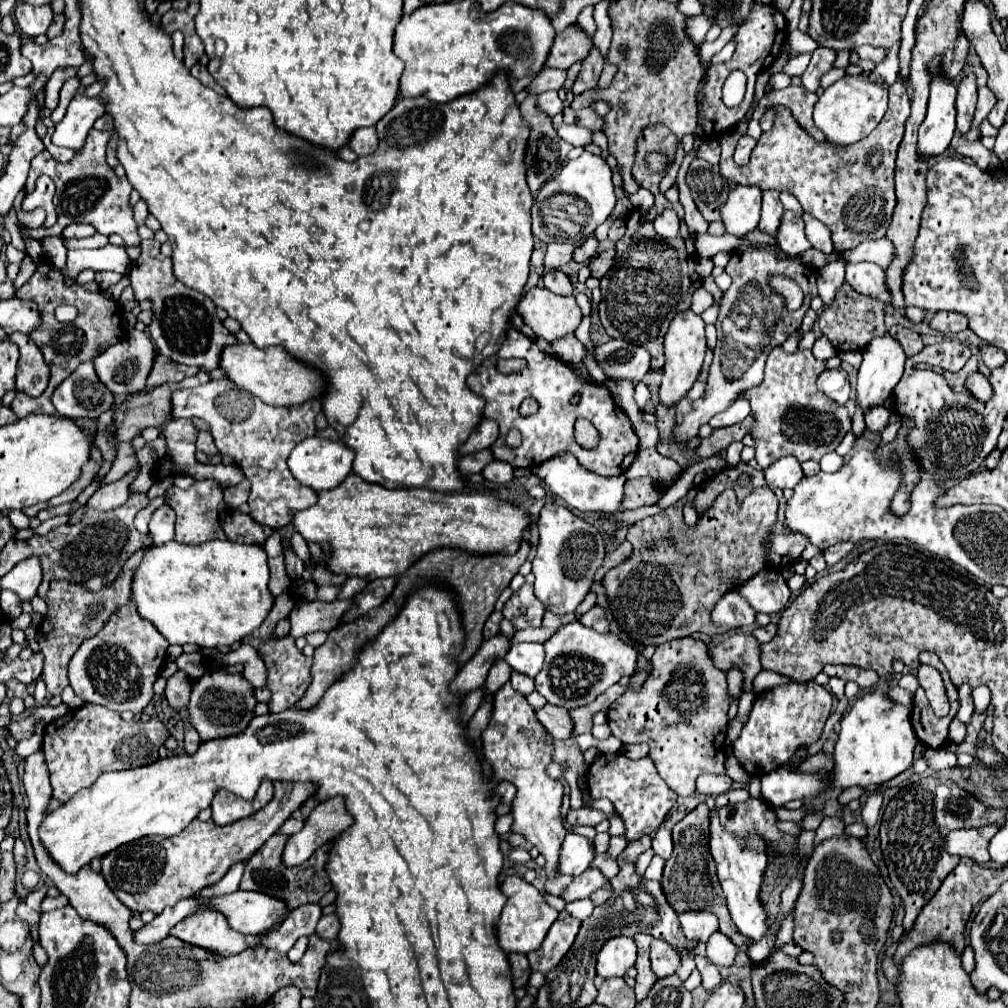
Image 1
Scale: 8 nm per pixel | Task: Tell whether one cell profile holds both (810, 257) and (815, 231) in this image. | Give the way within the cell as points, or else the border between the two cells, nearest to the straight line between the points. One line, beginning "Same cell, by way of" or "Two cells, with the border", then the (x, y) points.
Two cells, with the border (812, 248), (818, 249), (818, 251), (825, 253), (833, 252), (833, 250)

